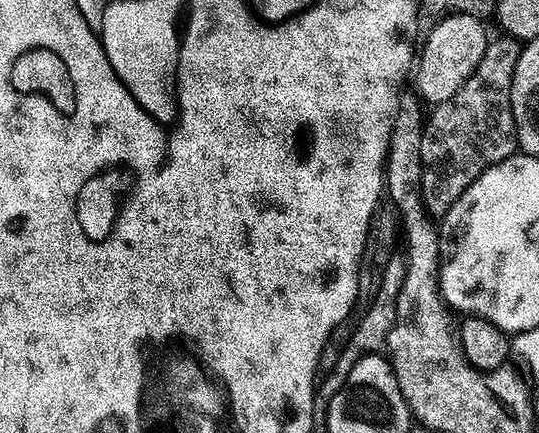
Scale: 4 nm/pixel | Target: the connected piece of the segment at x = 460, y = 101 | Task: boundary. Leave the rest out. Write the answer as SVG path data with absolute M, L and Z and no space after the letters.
M508 36L494 37L483 60L451 100L436 103L428 115L421 141L421 202L433 216L444 216L465 189L488 166L499 164L518 149L509 82L522 43Z

